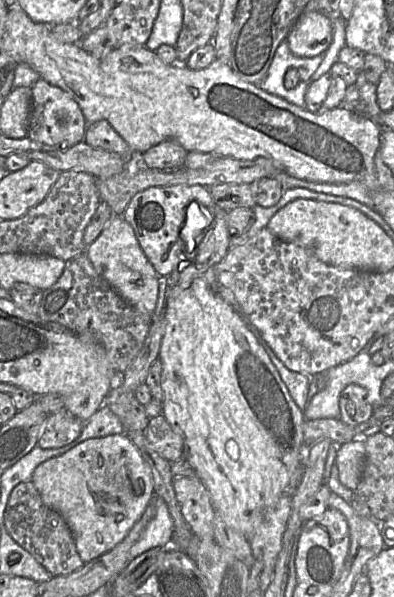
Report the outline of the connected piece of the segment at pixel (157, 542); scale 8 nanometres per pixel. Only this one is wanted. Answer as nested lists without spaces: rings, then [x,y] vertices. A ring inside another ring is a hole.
[[[155,498],[154,500],[155,515],[147,524],[138,541],[130,549],[128,562],[156,547],[175,547],[173,542],[173,521],[168,507],[162,498]]]

